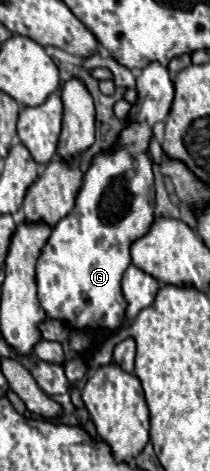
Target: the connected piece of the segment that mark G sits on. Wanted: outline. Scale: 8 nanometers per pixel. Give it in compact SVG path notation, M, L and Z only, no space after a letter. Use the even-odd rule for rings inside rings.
M150 63L142 69L138 81L138 101L132 109L132 123L122 131L118 149L94 157L84 185L76 197L76 205L54 229L38 259L38 297L50 319L60 319L74 329L118 329L124 323L126 301L120 281L130 261L130 243L142 237L154 221L154 175L148 157L148 141L152 123L164 121L172 99L174 83L168 67ZM122 177L130 193L128 211L118 221L108 221L100 213L100 199L112 179Z

